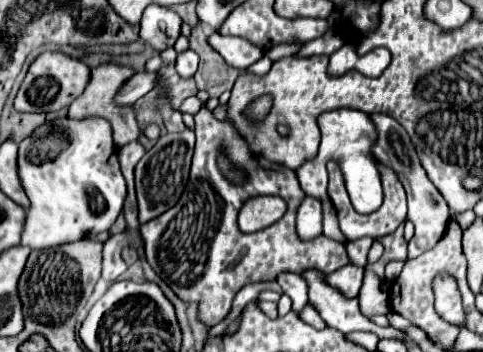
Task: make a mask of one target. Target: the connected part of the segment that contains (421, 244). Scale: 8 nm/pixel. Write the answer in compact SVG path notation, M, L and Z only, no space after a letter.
M375 142L373 156L379 162L391 166L397 172L401 184L407 190L407 204L409 204L409 216L407 218L415 224L415 236L409 242L409 254L407 254L407 258L415 258L415 256L431 250L441 240L441 236L445 234L447 224L449 224L449 206L443 200L443 196L439 194L439 190L433 186L433 182L427 178L427 174L425 174L425 170L423 170L423 166L421 166L421 162L419 162L419 158L417 158L417 154L415 154L413 148L409 148L411 154L405 154L405 152L403 154L395 154L395 152L389 152L389 150L381 148L381 146L383 144Z

